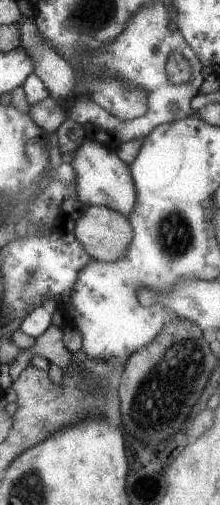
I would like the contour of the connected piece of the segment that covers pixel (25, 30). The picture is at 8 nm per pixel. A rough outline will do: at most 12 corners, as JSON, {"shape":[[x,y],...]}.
{"shape":[[22,17],[19,47],[58,104],[74,91],[72,67],[44,44]]}

